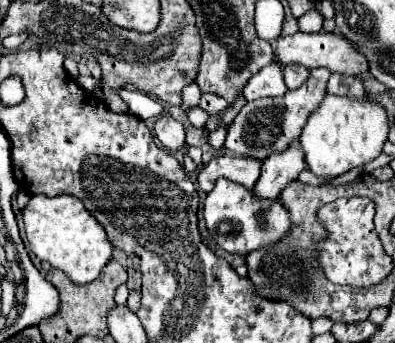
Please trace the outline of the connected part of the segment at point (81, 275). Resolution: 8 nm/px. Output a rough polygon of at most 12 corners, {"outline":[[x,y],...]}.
{"outline":[[70,194],[32,196],[34,256],[76,284],[112,258],[104,228]]}

